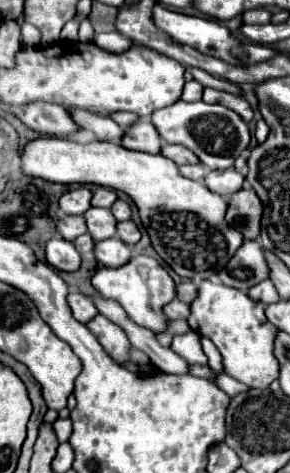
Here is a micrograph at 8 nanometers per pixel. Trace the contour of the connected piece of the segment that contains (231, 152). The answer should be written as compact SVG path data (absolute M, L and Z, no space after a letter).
M179 99L177 103L155 111L151 115L151 123L155 125L165 143L177 143L191 149L205 167L217 171L233 167L233 161L249 147L251 141L249 127L235 111L223 105L209 105L205 101L187 103Z

